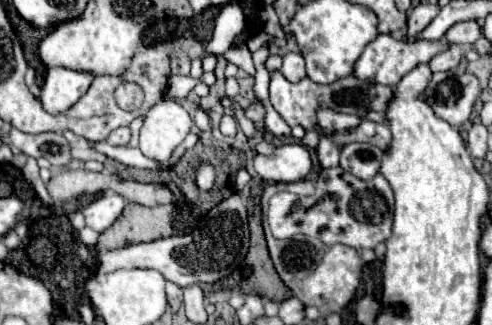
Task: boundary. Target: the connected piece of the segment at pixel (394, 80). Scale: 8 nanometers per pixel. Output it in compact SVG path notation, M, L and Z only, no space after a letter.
M380 34L376 40L372 40L372 44L368 44L368 48L362 52L360 60L356 62L354 74L360 76L360 80L368 80L368 82L376 82L376 84L398 84L400 78L404 74L408 74L412 68L416 68L418 64L426 64L430 62L436 54L448 50L448 42L442 40L414 40L414 42L404 42L404 40L394 40L388 34Z

